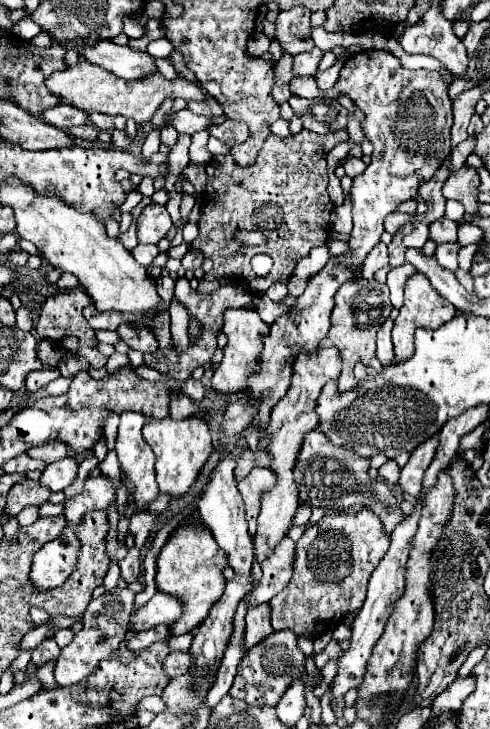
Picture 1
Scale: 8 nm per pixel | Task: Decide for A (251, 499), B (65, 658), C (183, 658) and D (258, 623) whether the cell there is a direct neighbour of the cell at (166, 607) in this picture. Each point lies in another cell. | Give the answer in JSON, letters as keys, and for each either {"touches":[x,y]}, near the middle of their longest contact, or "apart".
{"A":"apart","B":{"touches":[128,621]},"C":"apart","D":"apart"}

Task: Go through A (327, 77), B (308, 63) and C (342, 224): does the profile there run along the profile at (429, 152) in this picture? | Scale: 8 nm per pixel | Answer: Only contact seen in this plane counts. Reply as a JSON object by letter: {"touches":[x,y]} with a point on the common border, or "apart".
{"A":{"touches":[333,84]},"B":{"touches":[304,76]},"C":{"touches":[351,214]}}

